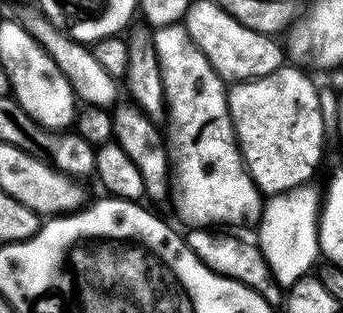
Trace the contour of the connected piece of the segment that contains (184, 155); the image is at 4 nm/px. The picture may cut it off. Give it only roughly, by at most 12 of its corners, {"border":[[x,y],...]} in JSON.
{"border":[[183,24],[155,30],[196,227],[259,226],[224,78]]}

